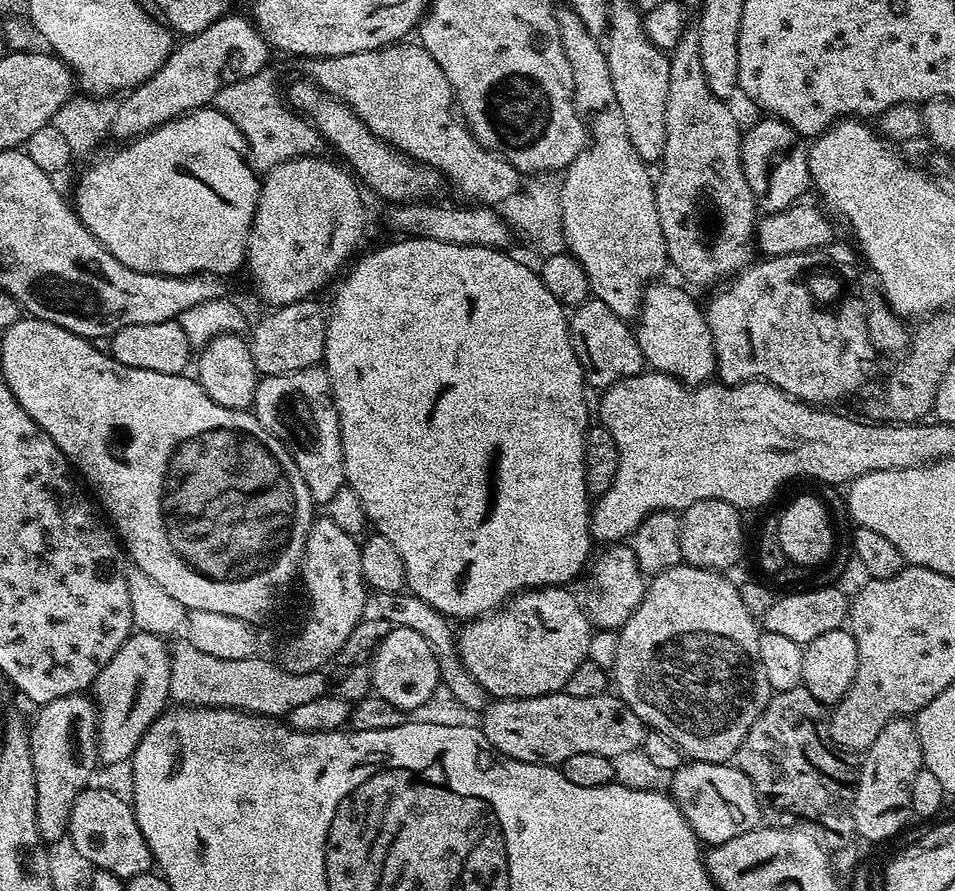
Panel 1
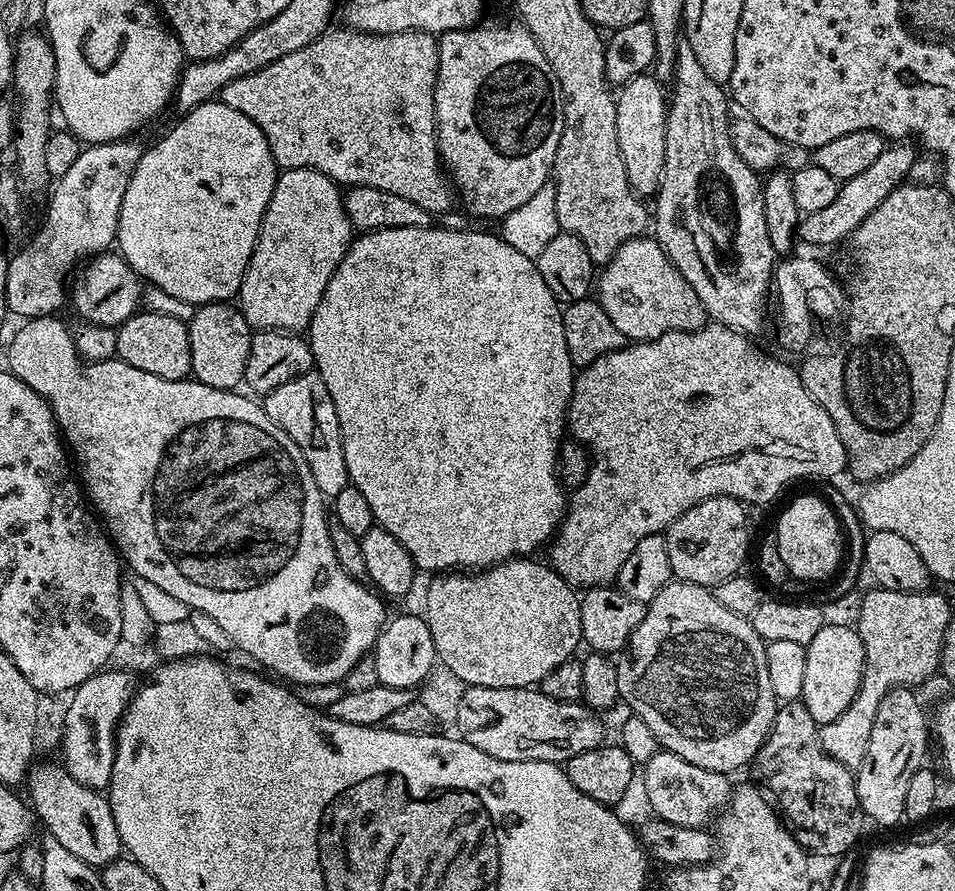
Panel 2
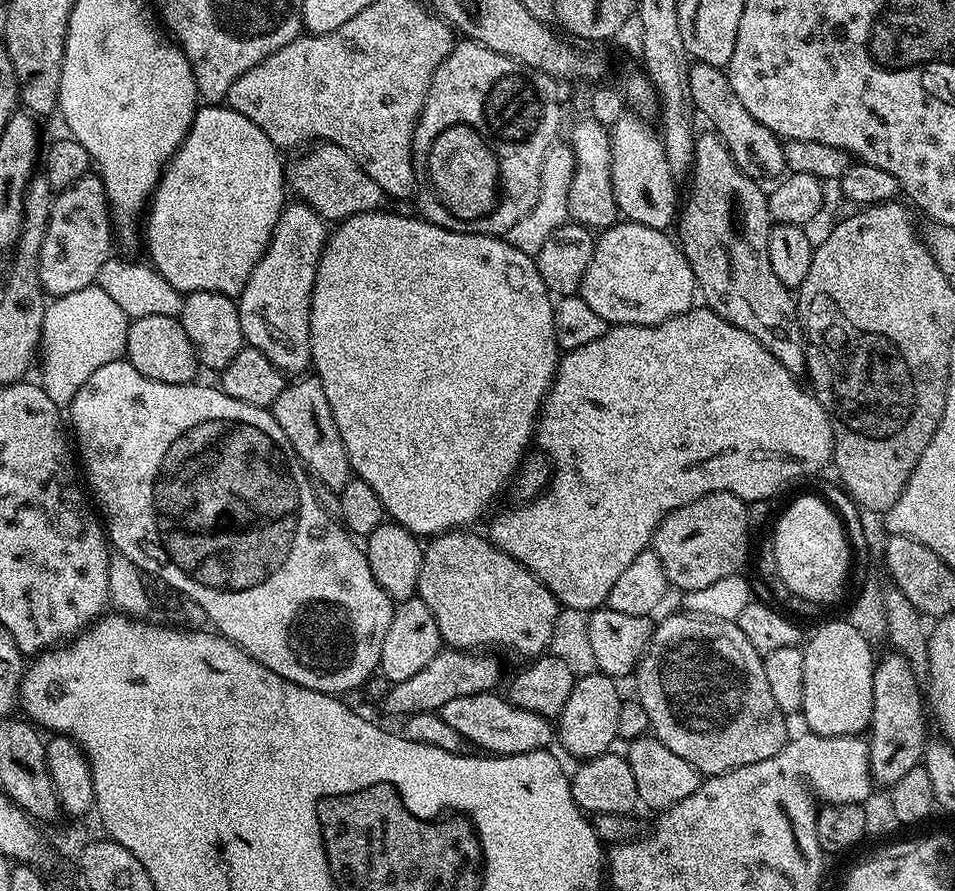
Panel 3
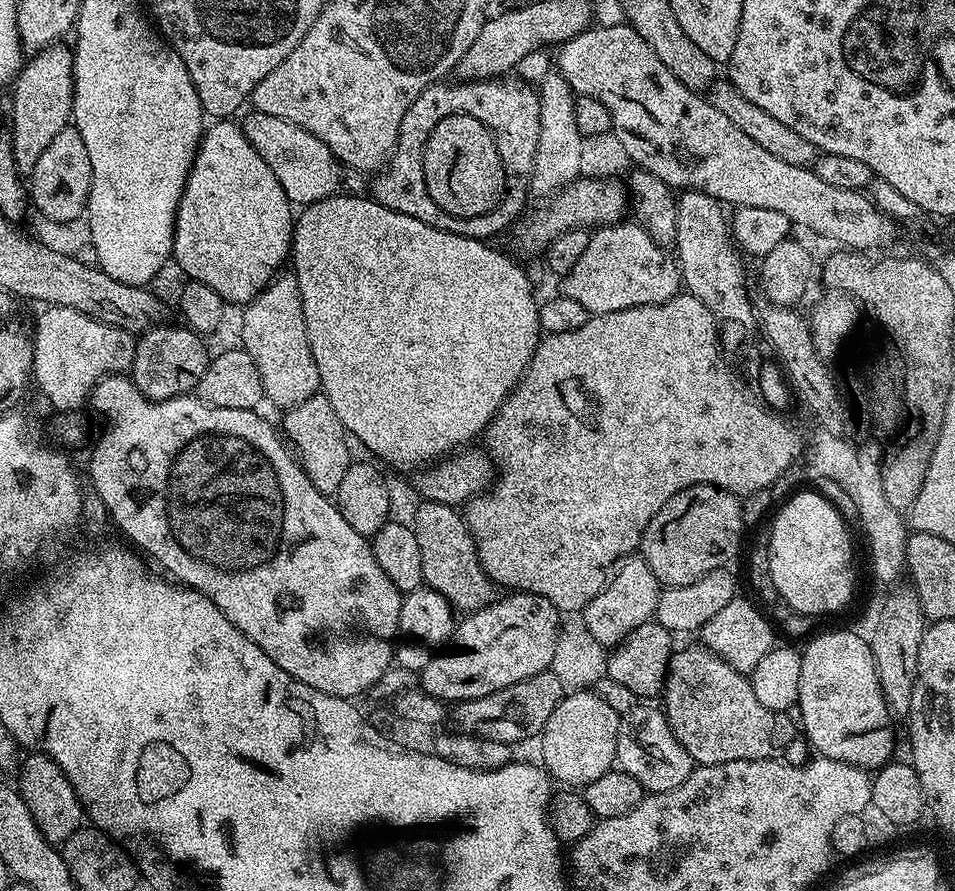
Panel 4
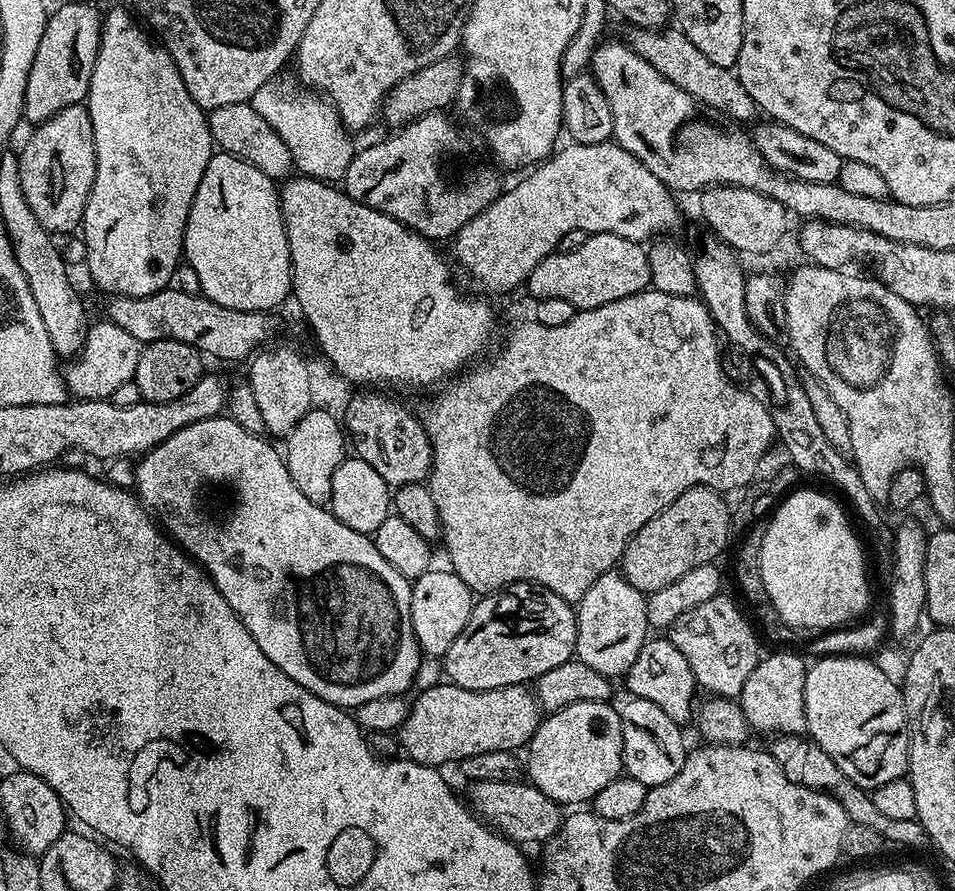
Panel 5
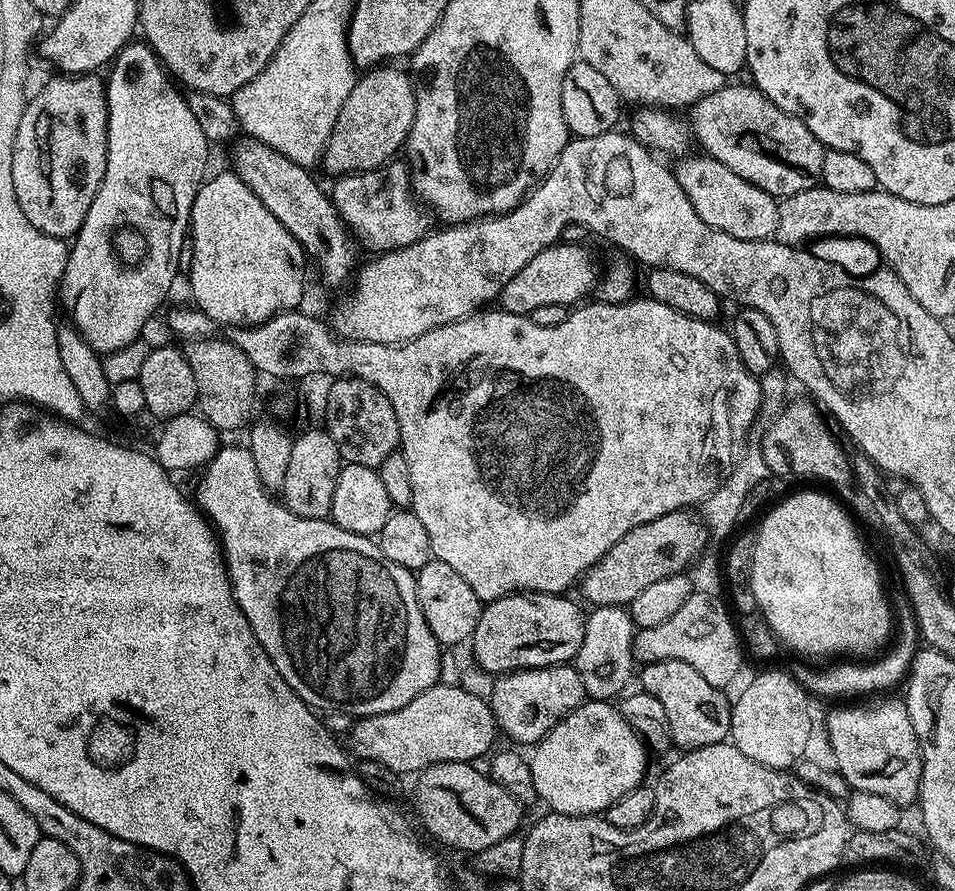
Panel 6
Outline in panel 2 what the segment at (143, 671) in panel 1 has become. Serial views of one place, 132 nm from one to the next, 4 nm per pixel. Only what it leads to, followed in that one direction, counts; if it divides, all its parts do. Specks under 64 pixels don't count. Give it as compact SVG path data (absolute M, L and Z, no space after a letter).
M96 672L86 682L72 689L68 709L64 712L64 737L60 740L60 752L64 755L62 767L82 786L97 790L107 789L114 770L116 753L116 729L128 709L128 703L138 687L128 672Z

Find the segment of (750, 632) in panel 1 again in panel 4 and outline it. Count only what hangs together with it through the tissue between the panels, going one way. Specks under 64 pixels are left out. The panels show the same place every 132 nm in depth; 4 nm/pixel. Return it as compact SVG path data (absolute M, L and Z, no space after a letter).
M695 643L696 644L690 645L689 648L678 649L679 647L677 647L675 651L669 655L668 676L664 679L664 690L662 693L662 701L664 700L664 704L662 703L662 710L668 720L668 724L675 734L675 737L682 743L683 748L690 754L693 763L696 763L697 765L721 765L722 762L758 760L783 760L785 763L792 765L805 763L810 756L810 746L803 735L792 735L795 730L796 732L798 730L797 723L794 720L792 722L787 713L772 711L769 707L764 706L762 702L758 700L757 696L755 696L751 679L749 679L745 673L734 671L725 660L721 660L720 657L715 656L710 649L704 647L703 643Z

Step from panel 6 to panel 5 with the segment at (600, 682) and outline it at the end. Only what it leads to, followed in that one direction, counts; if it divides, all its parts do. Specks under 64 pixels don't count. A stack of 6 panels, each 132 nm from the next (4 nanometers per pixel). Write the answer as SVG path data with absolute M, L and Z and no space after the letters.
M613 570L602 574L590 590L581 598L576 608L575 659L582 661L590 670L609 678L623 677L634 666L634 658L649 639L648 596L626 582L623 572Z

